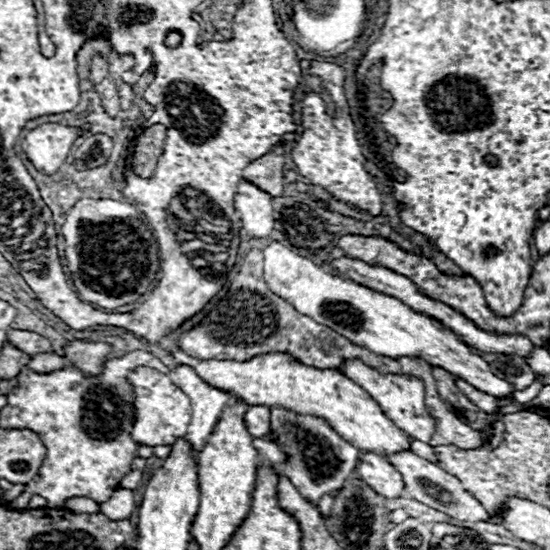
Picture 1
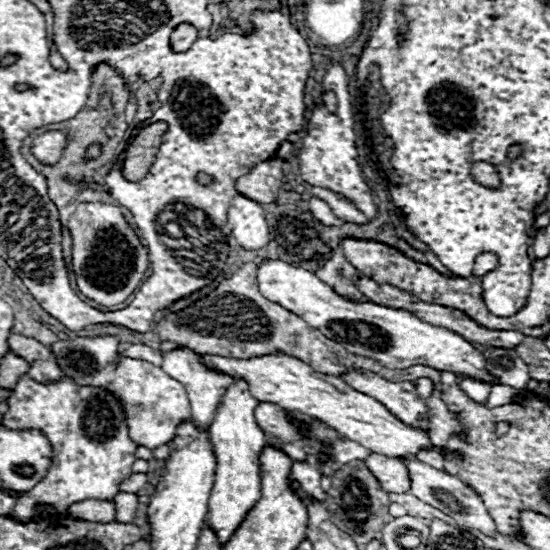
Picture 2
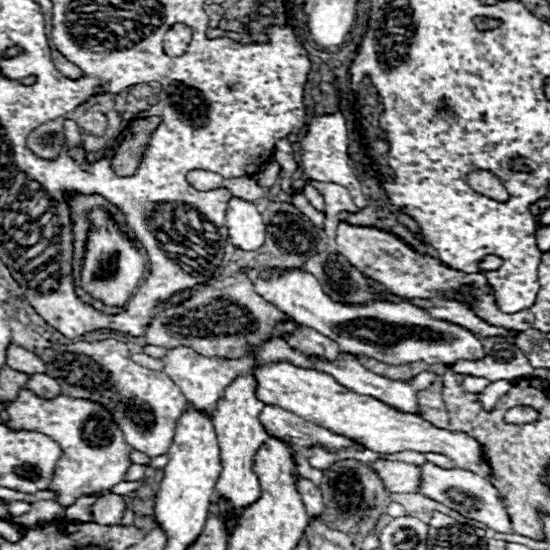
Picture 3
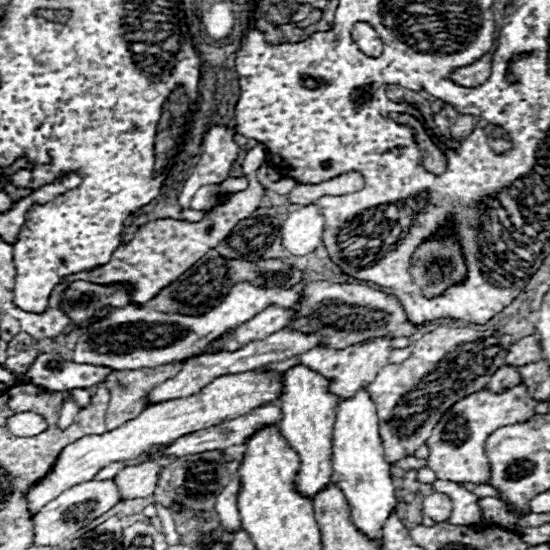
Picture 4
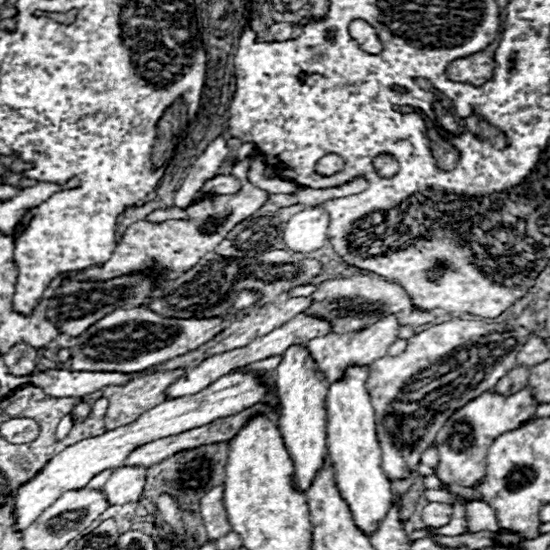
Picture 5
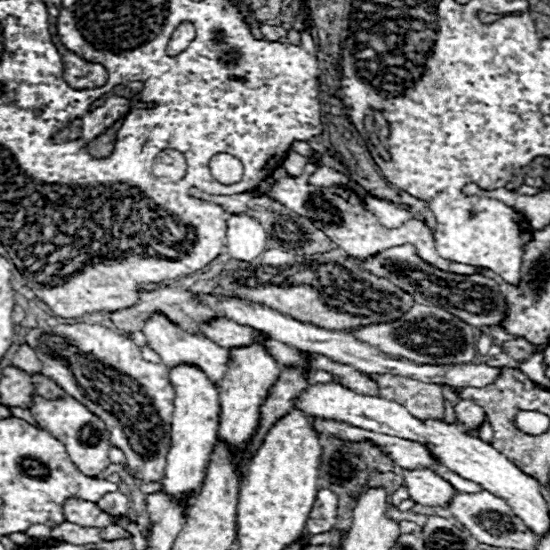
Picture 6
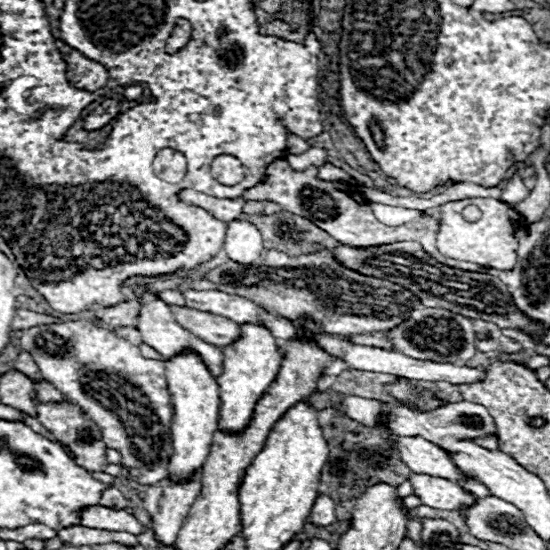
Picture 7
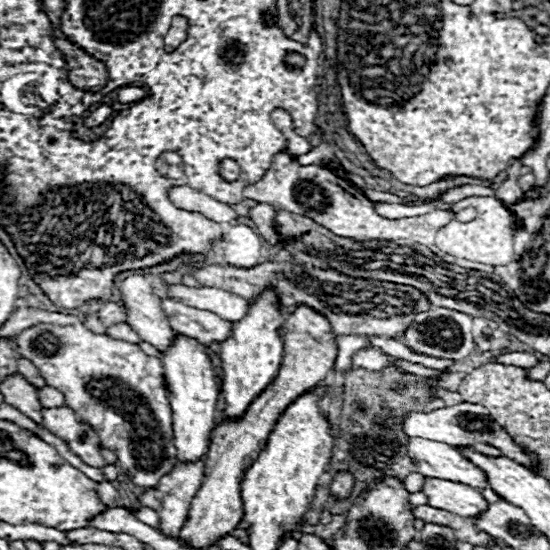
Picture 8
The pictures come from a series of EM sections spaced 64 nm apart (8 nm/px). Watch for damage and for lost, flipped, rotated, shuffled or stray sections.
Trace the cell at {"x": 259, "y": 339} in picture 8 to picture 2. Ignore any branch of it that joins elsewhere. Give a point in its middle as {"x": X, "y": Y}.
{"x": 237, "y": 439}

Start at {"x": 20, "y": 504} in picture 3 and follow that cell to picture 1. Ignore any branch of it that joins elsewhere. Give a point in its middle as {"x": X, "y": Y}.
{"x": 85, "y": 422}

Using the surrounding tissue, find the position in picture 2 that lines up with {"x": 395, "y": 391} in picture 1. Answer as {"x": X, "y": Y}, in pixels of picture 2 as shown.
{"x": 404, "y": 397}

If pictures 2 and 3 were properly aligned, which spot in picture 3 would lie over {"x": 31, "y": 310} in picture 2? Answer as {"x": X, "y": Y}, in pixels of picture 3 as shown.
{"x": 29, "y": 320}

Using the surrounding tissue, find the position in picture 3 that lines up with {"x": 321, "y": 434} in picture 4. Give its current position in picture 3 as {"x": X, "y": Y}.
{"x": 229, "y": 436}

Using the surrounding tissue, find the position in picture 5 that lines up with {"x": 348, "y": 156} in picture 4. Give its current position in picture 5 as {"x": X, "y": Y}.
{"x": 353, "y": 154}

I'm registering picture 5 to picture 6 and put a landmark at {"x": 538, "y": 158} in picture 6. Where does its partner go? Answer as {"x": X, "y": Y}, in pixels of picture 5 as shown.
{"x": 12, "y": 154}

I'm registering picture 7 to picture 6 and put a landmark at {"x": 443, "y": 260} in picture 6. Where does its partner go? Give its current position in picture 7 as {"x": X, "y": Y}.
{"x": 443, "y": 260}

